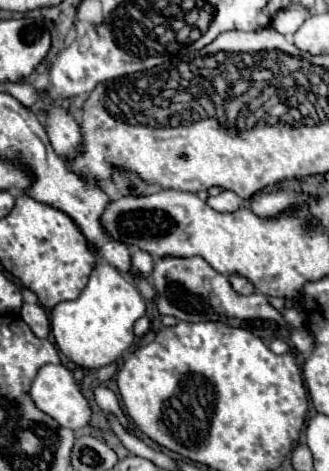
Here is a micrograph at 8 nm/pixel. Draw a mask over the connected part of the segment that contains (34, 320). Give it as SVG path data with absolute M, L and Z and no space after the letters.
M24 303L22 305L22 311L20 311L20 317L26 321L26 325L32 329L32 333L40 339L46 339L48 337L48 329L50 329L50 321L44 313L44 309L40 305L30 305L30 303Z

